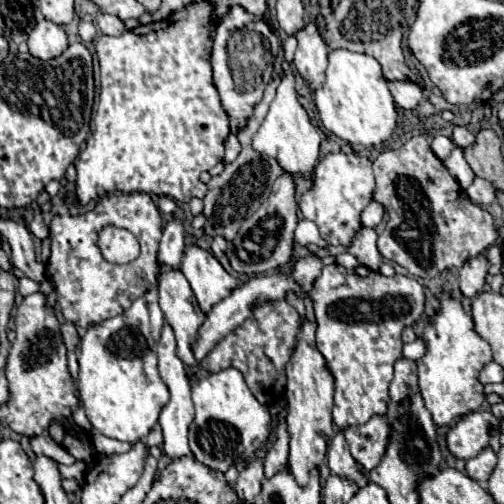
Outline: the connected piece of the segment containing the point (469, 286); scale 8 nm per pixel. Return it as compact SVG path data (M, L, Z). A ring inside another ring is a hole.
M486 254L476 256L474 260L468 260L462 270L460 270L460 290L464 296L474 296L476 290L480 290L484 286L484 278L488 274L490 262L486 258Z

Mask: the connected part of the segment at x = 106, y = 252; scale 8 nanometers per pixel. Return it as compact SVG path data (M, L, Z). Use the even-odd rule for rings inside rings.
M106 226L100 230L98 248L108 262L116 262L116 264L132 262L140 254L140 246L136 238L128 230L120 230L116 226Z

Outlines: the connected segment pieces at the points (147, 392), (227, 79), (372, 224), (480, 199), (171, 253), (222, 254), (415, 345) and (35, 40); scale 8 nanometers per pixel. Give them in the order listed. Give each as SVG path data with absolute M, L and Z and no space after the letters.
M154 288L138 298L122 316L90 326L82 338L78 388L86 416L92 422L92 428L100 434L132 444L146 438L158 422L160 410L170 398L166 384L158 376L158 360L154 352L162 324L164 316L158 306L158 290Z
M230 6L224 20L218 24L218 34L212 46L212 70L214 84L220 92L222 106L230 118L230 130L236 134L252 114L256 102L262 100L262 92L272 78L274 58L278 54L280 40L272 32L266 18L252 16L240 6Z
M370 202L364 210L362 210L362 216L360 216L360 222L362 226L366 228L376 228L384 218L384 208L378 204L378 202Z
M474 178L472 184L466 188L466 194L470 196L472 202L476 204L492 204L496 200L496 188L492 186L492 182L484 180L484 178Z
M174 216L162 232L162 240L160 240L160 250L158 250L158 262L160 264L170 264L174 268L180 266L182 254L184 254L184 222Z
M216 236L216 238L212 240L212 252L214 252L214 256L226 266L226 270L230 270L228 258L226 258L226 240L224 240L222 236Z
M418 338L416 342L404 344L404 352L402 352L402 356L408 358L408 360L418 360L420 356L424 356L424 350L426 350L426 346L424 346L422 338Z
M44 20L32 30L28 44L30 44L32 56L40 60L52 60L68 48L68 36L62 30L62 26Z

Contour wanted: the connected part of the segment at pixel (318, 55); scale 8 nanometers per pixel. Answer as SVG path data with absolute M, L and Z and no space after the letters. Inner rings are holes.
M310 18L304 24L304 28L300 28L294 36L298 40L298 48L294 54L294 66L306 78L308 86L316 90L324 84L324 70L328 66L326 64L328 46L324 42L320 26L314 18Z

